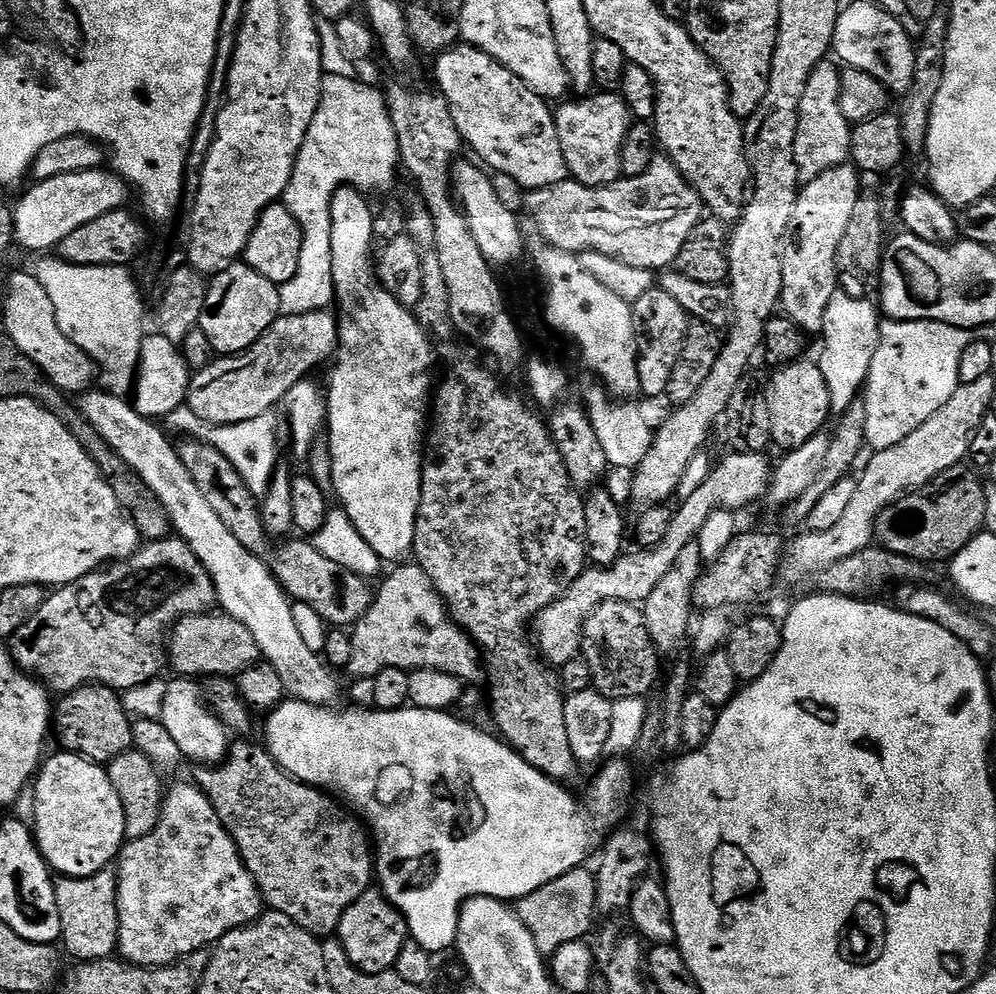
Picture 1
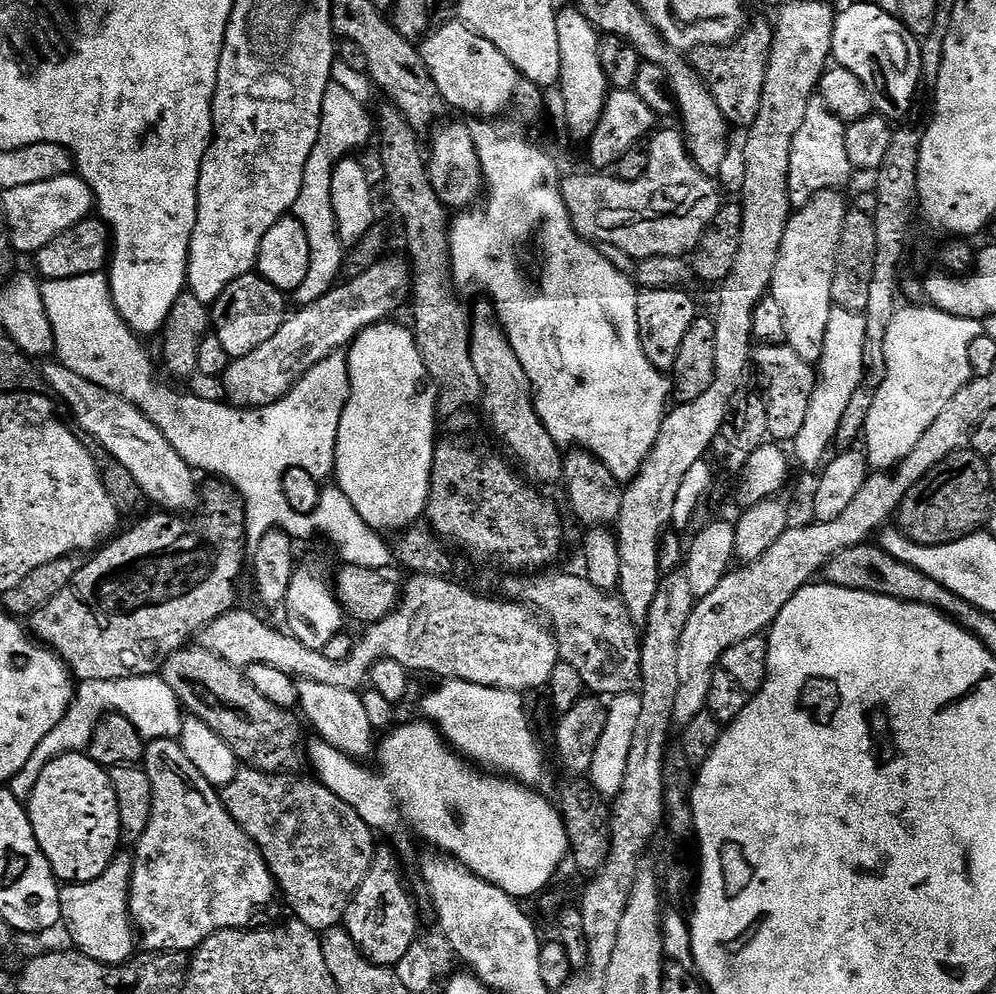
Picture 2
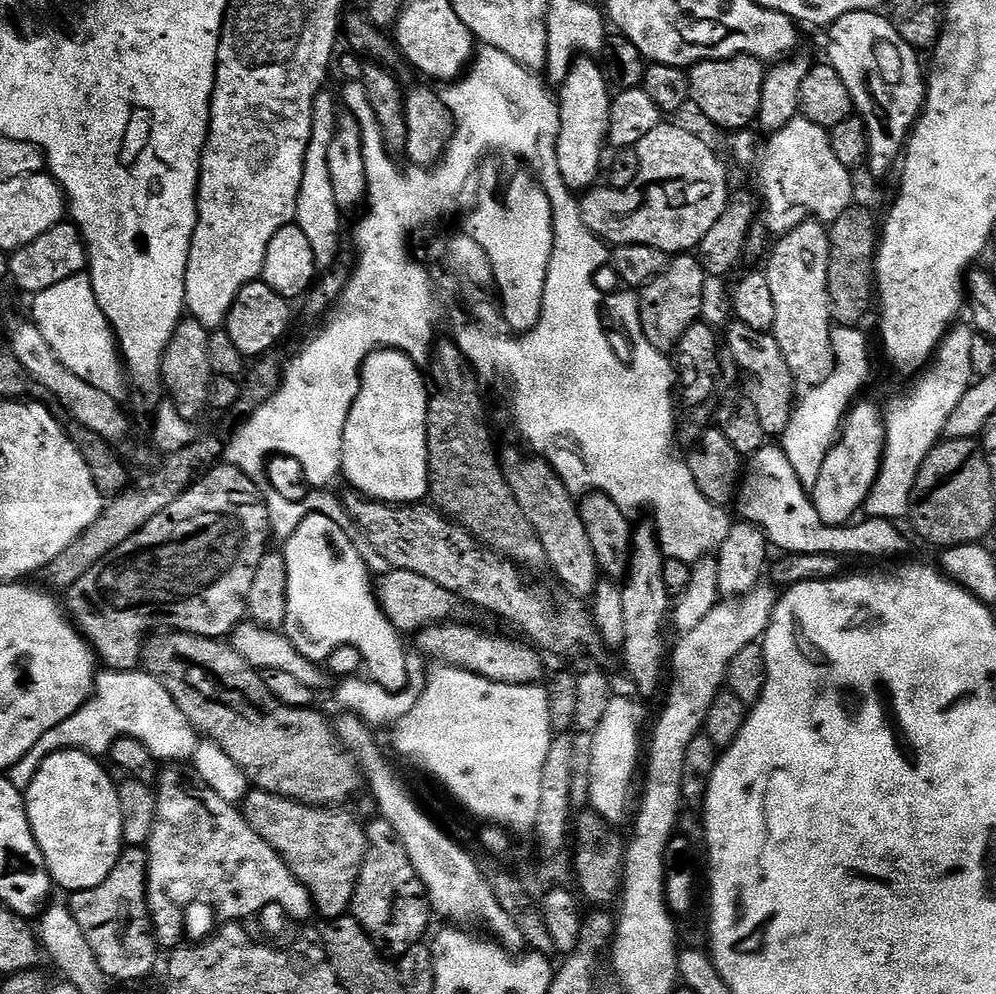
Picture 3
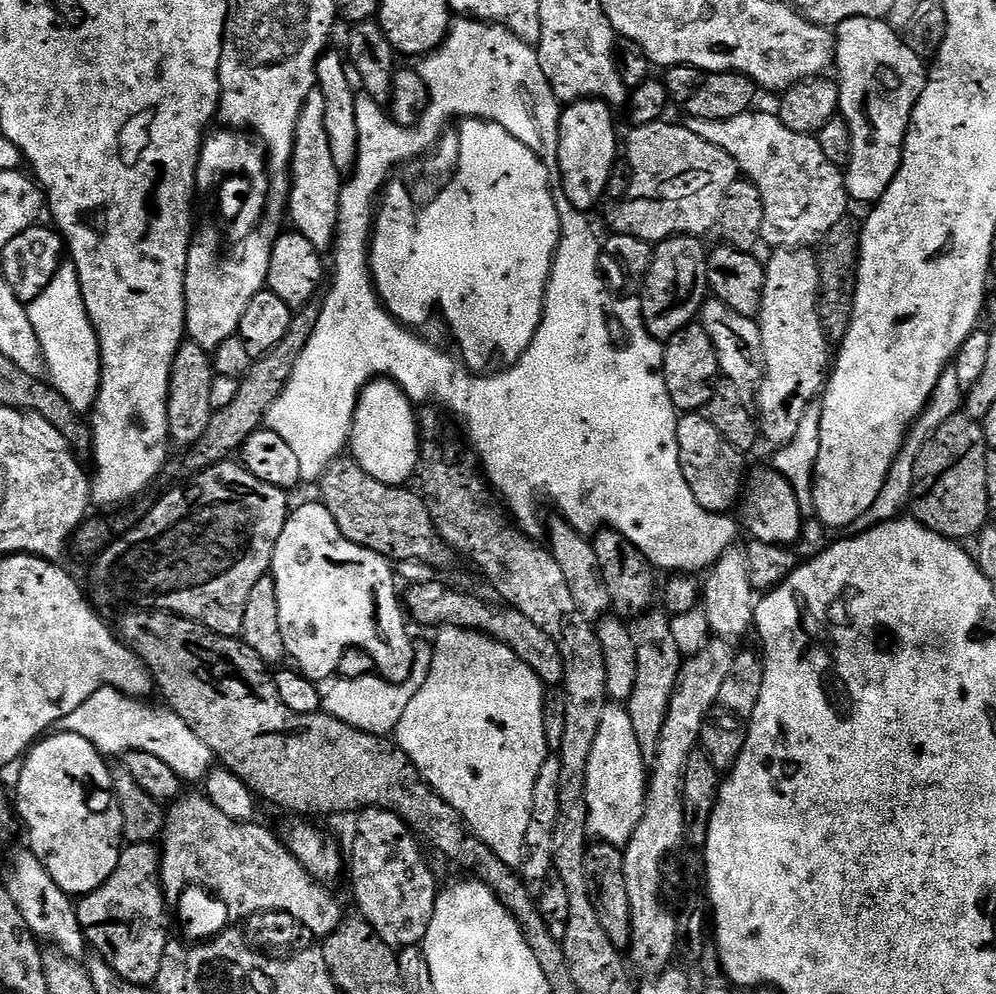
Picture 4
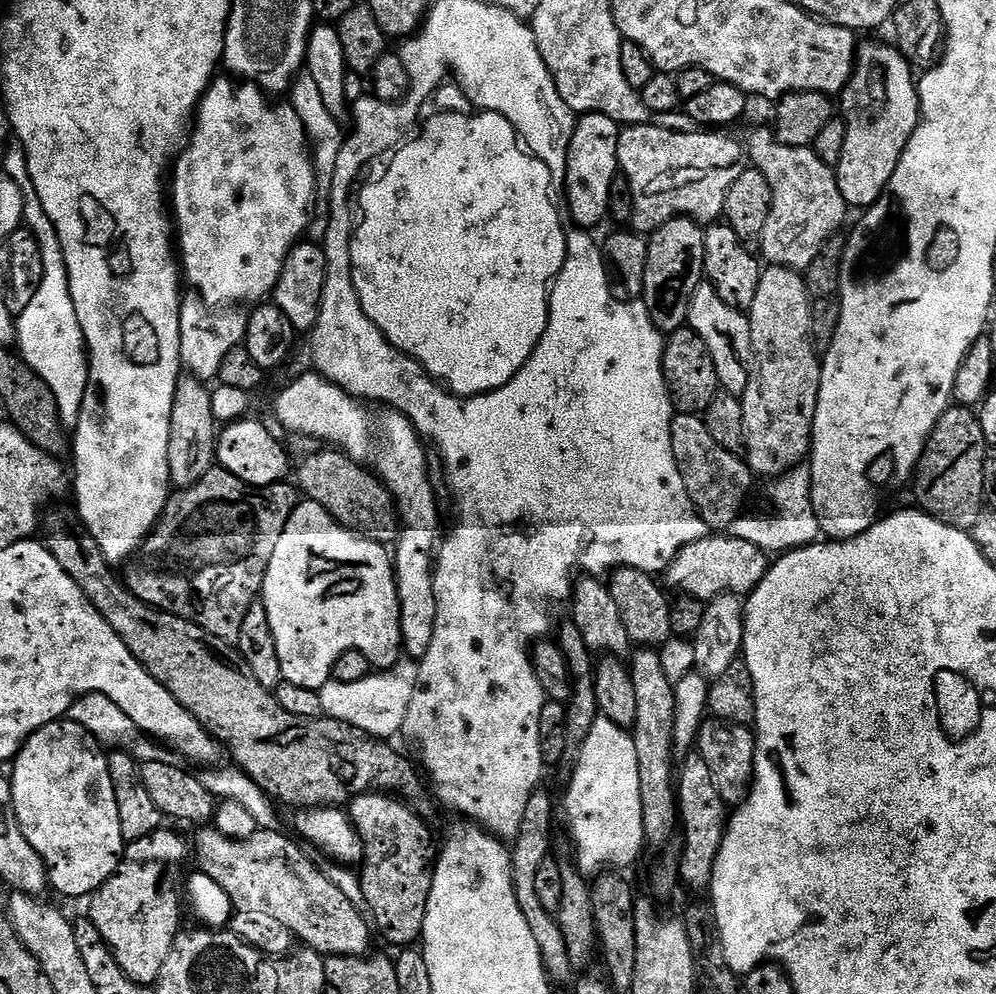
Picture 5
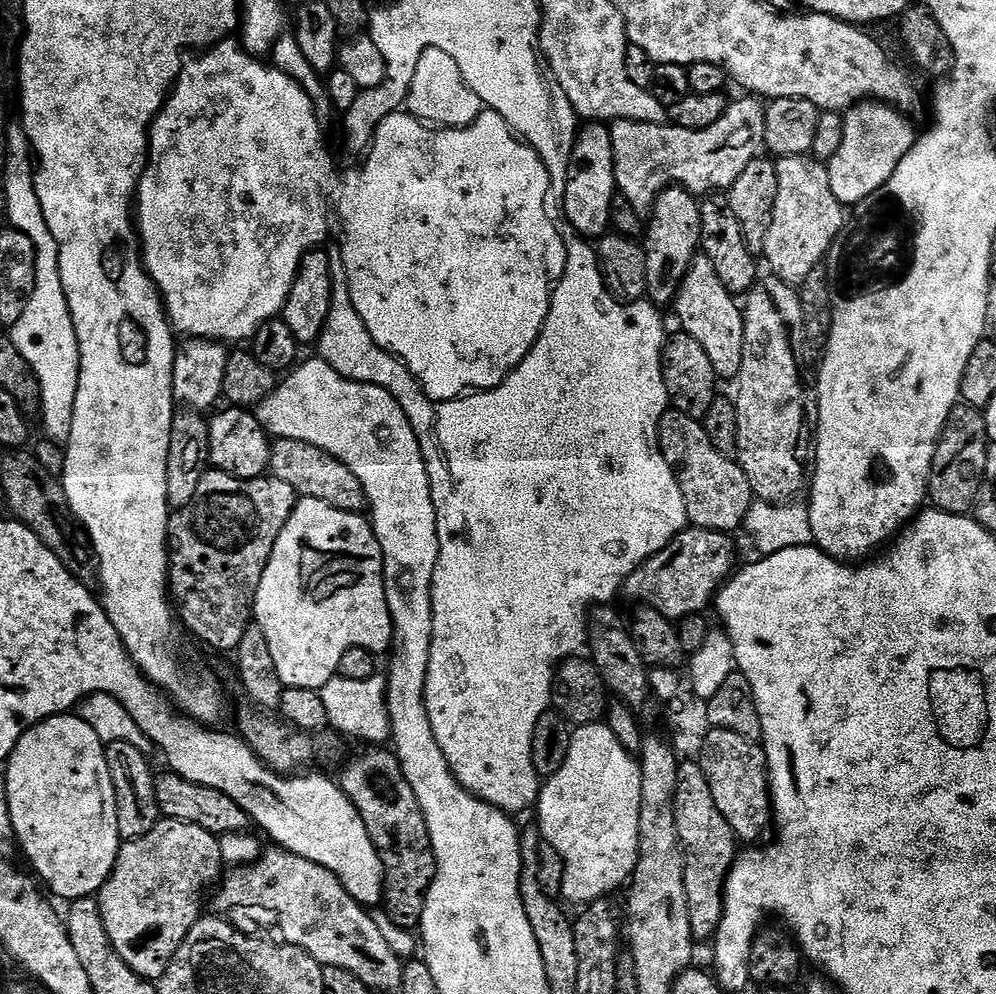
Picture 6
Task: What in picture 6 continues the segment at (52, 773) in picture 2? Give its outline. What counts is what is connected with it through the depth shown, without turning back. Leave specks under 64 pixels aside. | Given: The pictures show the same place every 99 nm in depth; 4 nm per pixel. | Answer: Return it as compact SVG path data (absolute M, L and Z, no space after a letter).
M61 714L29 728L6 761L9 814L19 851L28 855L33 870L44 879L45 886L54 895L61 896L64 902L95 897L114 870L120 853L122 841L118 830L118 806L114 782L106 766L105 747L82 717Z

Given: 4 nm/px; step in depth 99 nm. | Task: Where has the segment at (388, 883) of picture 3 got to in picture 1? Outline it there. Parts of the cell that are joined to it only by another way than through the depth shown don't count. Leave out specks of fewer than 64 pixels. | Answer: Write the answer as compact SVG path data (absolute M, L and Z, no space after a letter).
M369 890L350 906L350 910L346 910L346 914L342 914L338 939L342 950L346 950L346 958L350 958L350 962L360 972L382 974L395 969L398 953L410 939L410 933L403 914L384 897L384 893Z

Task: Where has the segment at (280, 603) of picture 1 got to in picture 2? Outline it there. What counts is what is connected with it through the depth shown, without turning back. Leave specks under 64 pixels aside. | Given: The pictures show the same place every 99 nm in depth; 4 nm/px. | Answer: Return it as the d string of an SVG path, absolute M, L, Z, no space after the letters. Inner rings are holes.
M53 362L43 365L42 371L45 385L53 388L68 403L73 418L80 423L79 431L89 432L98 438L104 451L122 462L130 474L134 474L134 482L138 482L149 501L153 500L160 504L156 506L172 514L188 514L195 509L192 508L195 504L197 507L198 484L196 488L196 480L192 477L195 476L194 470L182 458L178 458L178 450L174 450L174 446L162 438L162 430L158 430L154 422L147 420L126 398L87 381L64 364ZM301 680L298 683L300 702L299 711L303 719L312 723L319 739L325 744L337 748L353 758L365 758L373 755L378 744L378 732L372 728L369 715L366 714L365 703L360 692L341 690L339 686L322 686L318 682Z

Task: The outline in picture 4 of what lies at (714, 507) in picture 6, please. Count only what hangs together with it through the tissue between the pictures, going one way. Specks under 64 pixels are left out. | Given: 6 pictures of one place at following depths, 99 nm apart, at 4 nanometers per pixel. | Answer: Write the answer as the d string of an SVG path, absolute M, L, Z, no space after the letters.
M685 413L677 419L676 441L679 450L679 465L682 466L683 477L686 478L687 485L690 486L691 493L694 494L695 501L703 509L716 515L729 513L737 505L739 496L743 491L743 485L746 480L746 471L744 472L743 453L730 446L718 430L714 429L714 424L710 423L707 415L703 413Z

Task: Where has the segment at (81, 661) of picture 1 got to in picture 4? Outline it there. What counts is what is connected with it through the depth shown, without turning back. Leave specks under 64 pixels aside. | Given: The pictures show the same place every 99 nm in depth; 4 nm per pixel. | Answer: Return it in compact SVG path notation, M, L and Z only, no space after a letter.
M232 463L215 464L205 472L195 473L189 484L170 489L141 518L140 524L134 525L121 540L113 539L95 557L90 596L97 605L124 604L133 600L136 603L133 605L148 610L184 616L220 636L240 636L242 614L246 614L246 598L250 598L254 582L269 575L272 550L288 521L290 503L285 489L254 478L243 463Z

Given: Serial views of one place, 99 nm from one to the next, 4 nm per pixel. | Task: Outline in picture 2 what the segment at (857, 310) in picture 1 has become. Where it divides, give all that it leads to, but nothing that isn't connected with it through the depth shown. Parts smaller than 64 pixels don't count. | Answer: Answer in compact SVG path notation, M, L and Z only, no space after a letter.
M833 307L826 326L826 337L822 354L817 360L817 382L810 405L806 410L805 423L792 441L797 460L806 468L819 469L827 450L835 443L838 426L841 425L843 411L850 402L861 382L864 367L862 366L863 339L866 334L866 322L859 312L847 311L845 308Z

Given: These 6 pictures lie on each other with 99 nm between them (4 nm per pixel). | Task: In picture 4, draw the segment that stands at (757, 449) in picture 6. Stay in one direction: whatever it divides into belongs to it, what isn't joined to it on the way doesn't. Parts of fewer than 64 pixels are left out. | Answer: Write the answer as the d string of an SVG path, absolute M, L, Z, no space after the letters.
M778 248L771 255L766 260L764 293L758 317L762 334L759 351L764 355L764 364L768 369L764 372L764 381L760 384L754 408L758 413L761 437L765 441L768 439L773 446L781 446L791 442L807 408L817 403L826 388L830 375L830 341L820 321L820 261L817 253L808 248Z

